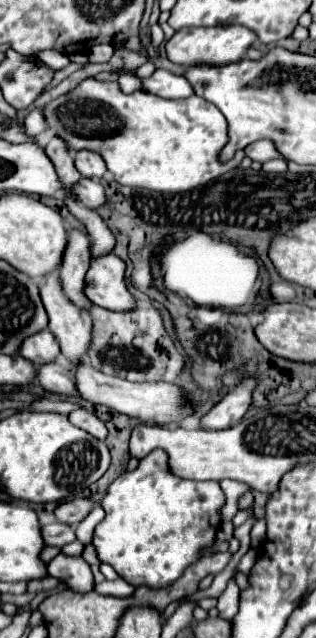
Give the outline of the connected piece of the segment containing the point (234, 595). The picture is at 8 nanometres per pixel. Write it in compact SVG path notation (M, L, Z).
M230 579L226 591L218 597L218 605L216 605L216 607L218 607L218 617L220 617L220 619L230 621L230 619L236 615L236 611L238 611L238 595L240 595L240 589L238 589L238 585Z

